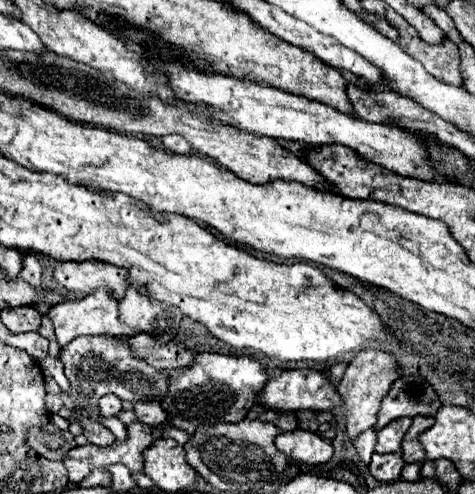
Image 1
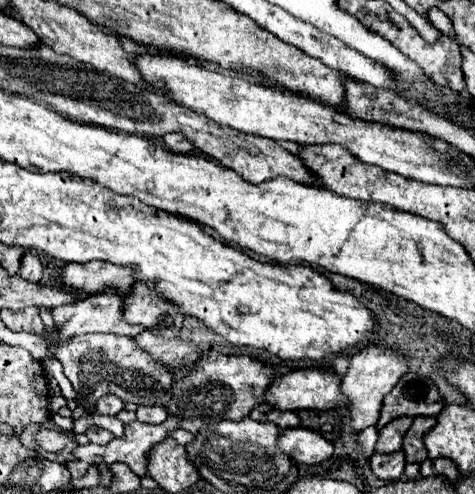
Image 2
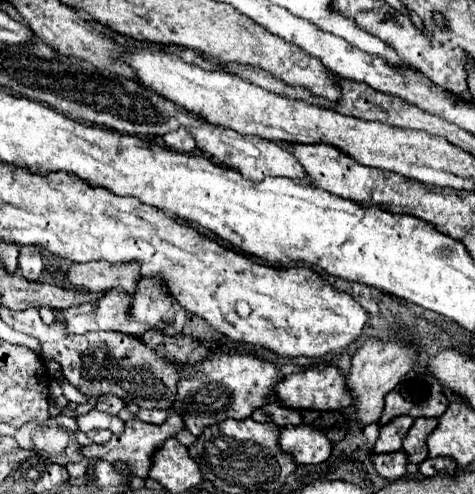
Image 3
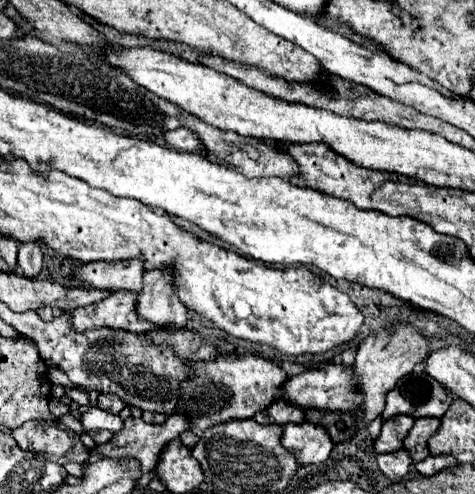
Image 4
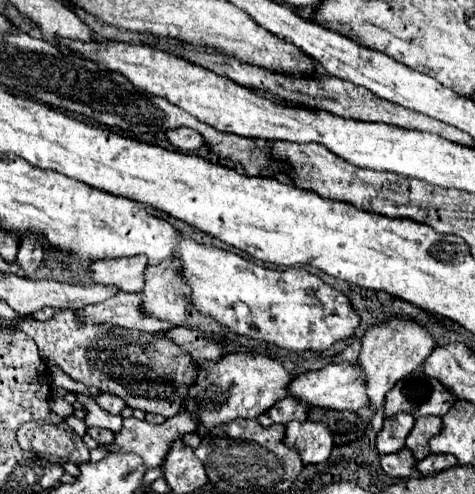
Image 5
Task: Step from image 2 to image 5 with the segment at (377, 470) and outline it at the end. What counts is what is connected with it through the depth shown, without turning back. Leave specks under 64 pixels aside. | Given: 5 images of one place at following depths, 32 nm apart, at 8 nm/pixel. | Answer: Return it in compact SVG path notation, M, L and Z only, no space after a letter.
M402 448L396 454L380 456L380 462L382 462L384 472L392 478L408 478L416 472L416 458L412 456L408 448Z

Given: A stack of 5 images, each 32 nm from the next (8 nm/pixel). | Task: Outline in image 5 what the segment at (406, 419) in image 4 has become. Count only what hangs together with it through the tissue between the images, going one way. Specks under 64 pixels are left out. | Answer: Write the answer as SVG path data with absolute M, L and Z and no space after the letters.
M400 412L394 416L384 418L384 428L378 432L376 446L380 454L392 454L404 448L406 436L414 426L414 416L408 412Z

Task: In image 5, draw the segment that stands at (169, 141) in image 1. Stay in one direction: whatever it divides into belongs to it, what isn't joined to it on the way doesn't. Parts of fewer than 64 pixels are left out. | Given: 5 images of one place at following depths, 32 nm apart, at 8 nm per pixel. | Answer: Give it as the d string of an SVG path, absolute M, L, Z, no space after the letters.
M176 128L176 130L168 130L166 132L168 140L172 146L176 146L182 152L196 152L200 148L206 146L204 136L196 134L196 130L192 128Z

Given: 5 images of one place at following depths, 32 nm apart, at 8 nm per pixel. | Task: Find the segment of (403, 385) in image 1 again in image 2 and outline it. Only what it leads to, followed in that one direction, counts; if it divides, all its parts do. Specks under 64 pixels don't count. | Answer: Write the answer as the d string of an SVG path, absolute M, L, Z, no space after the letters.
M408 372L384 398L382 414L376 428L384 428L384 424L388 424L398 416L410 416L410 418L438 416L444 406L446 402L438 394L438 388L432 382L432 378Z

